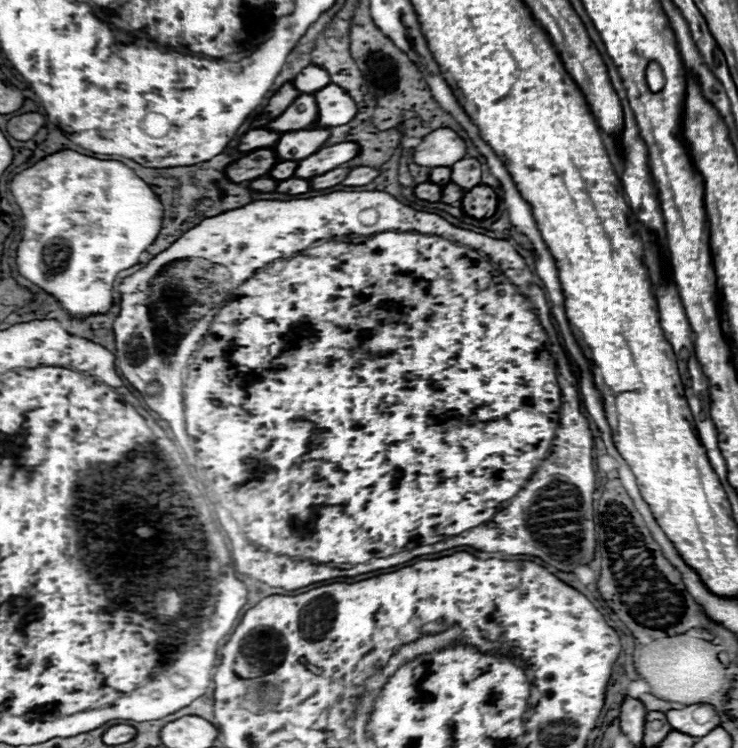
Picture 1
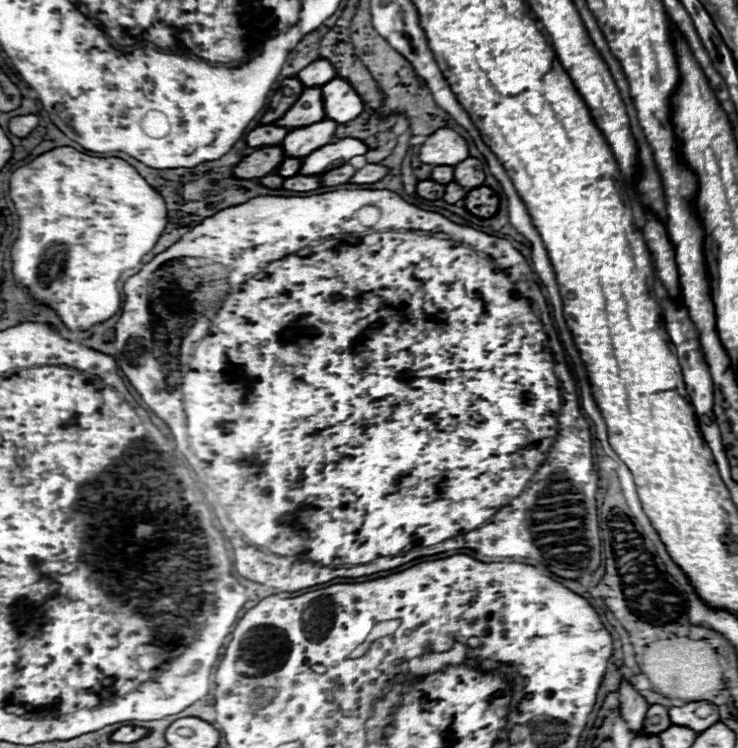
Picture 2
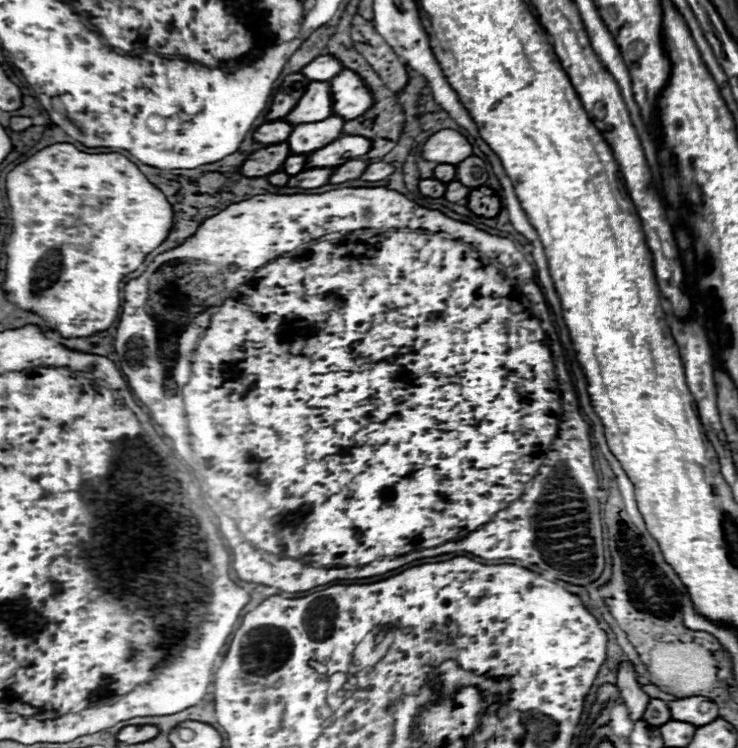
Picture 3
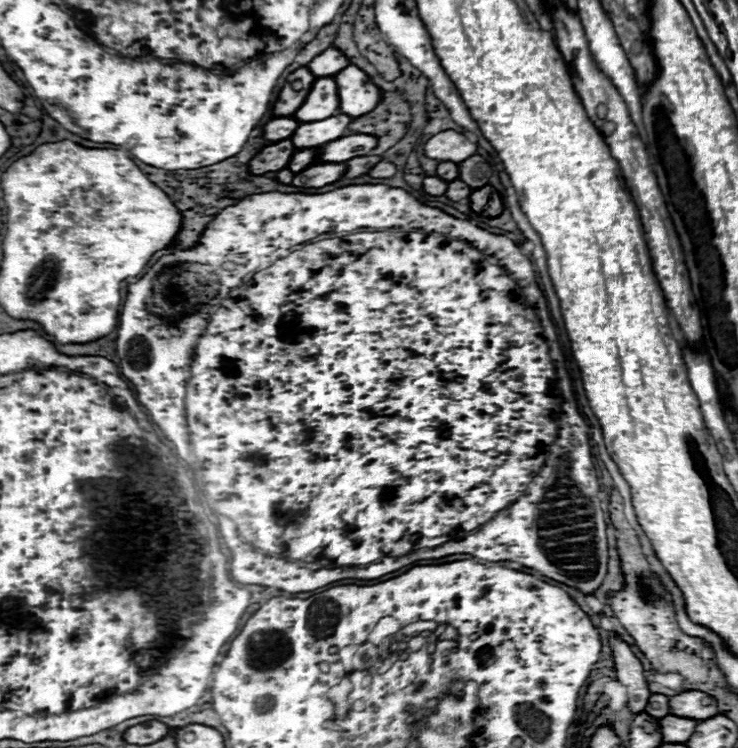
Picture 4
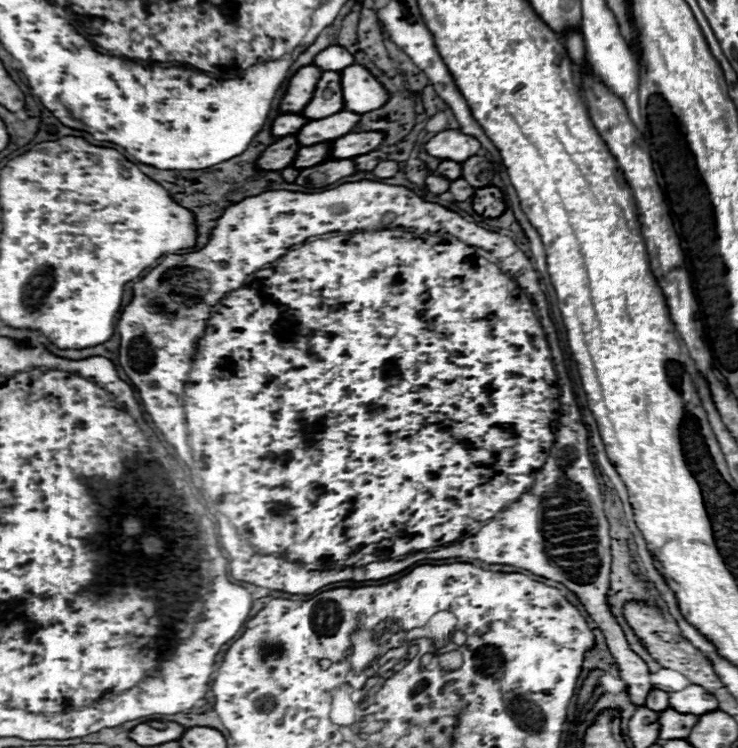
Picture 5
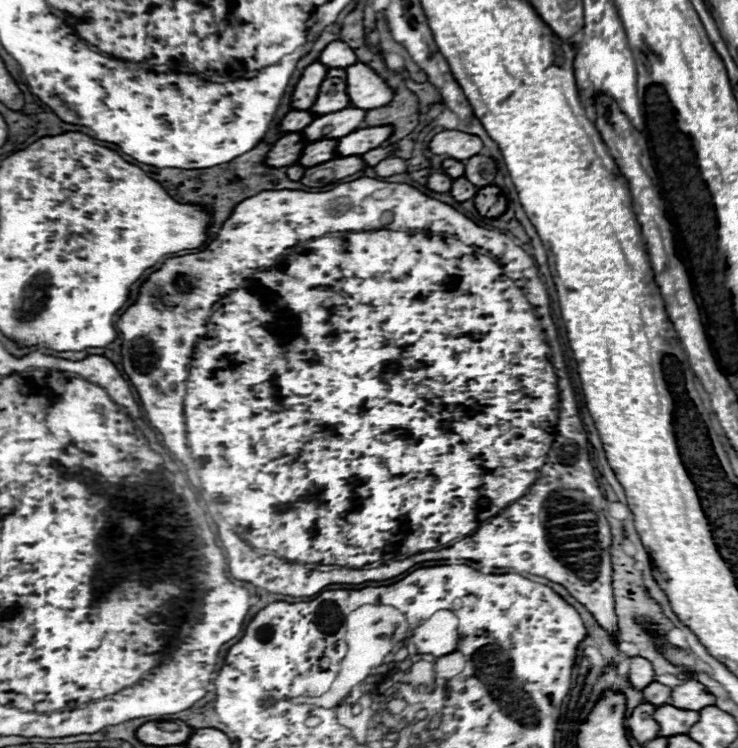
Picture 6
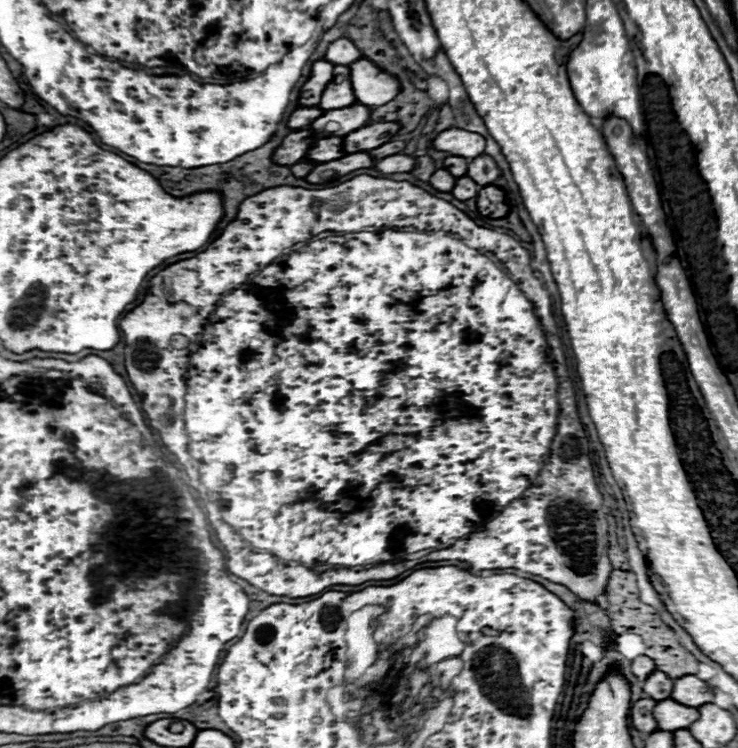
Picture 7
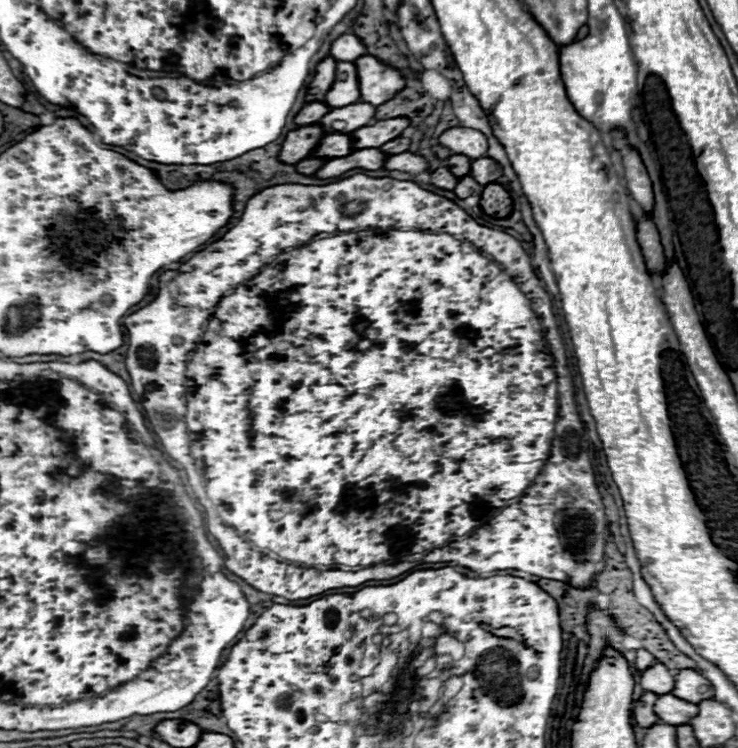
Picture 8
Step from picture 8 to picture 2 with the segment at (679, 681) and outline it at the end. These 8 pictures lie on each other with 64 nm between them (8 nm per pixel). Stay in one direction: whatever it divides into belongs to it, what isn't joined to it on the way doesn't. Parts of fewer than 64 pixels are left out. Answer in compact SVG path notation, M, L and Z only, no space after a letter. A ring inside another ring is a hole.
M704 700L686 702L684 706L670 706L668 712L670 712L672 724L692 728L694 732L702 732L704 728L710 728L714 722L720 720L718 708ZM700 712L704 712L704 714L700 714Z

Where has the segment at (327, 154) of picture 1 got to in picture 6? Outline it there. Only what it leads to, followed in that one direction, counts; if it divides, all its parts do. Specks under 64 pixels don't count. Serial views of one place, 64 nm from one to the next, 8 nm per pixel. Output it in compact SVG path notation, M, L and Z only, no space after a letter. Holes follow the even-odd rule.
M372 126L350 132L350 136L342 136L342 140L338 140L338 156L366 154L368 150L382 146L392 136L392 130L392 126Z

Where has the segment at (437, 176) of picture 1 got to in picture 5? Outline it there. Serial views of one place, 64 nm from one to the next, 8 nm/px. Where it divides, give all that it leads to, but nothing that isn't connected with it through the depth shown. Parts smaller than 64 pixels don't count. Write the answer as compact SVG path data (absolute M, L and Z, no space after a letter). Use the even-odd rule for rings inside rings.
M442 160L436 172L440 176L448 176L448 180L454 180L454 178L460 178L462 176L462 164L460 162L454 162L454 160Z

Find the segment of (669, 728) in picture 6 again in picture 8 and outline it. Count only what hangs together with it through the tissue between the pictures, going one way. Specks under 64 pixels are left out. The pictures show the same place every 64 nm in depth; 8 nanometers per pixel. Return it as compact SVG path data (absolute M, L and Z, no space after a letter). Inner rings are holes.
M662 694L658 696L658 704L654 712L658 712L658 718L662 722L680 726L680 724L688 724L698 714L698 706L688 704L686 700L678 700L674 694Z

